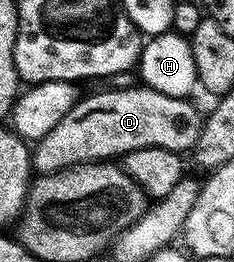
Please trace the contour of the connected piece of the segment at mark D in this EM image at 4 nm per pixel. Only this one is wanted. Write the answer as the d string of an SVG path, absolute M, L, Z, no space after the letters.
M139 87L140 89L104 89L101 93L92 93L89 97L81 96L76 104L66 115L62 117L61 121L56 127L50 129L43 135L41 139L31 146L30 152L32 155L32 167L37 174L41 173L57 173L59 169L69 169L75 165L85 165L91 161L108 161L109 159L123 158L124 154L130 151L138 151L139 149L165 149L166 151L174 151L178 154L183 154L184 149L191 150L196 144L196 140L200 138L202 132L202 113L199 113L194 106L191 105L191 100L188 97L174 98L170 95L163 94L160 91L149 89L147 87Z

